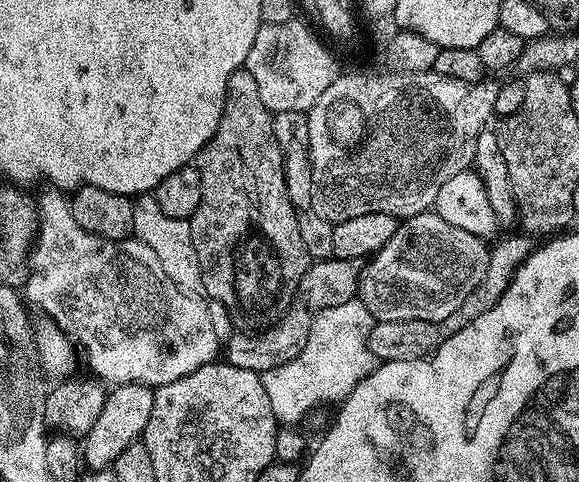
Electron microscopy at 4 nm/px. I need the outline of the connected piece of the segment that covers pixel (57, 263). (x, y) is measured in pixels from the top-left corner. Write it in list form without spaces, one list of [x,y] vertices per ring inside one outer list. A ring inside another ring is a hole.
[[[46,187],[42,194],[37,194],[36,206],[38,208],[38,234],[34,236],[34,243],[30,246],[30,263],[24,282],[25,300],[29,304],[31,301],[43,313],[41,316],[45,320],[53,322],[53,325],[65,337],[70,338],[80,350],[81,356],[82,353],[86,356],[86,365],[90,368],[87,370],[99,381],[110,387],[132,384],[149,385],[151,387],[167,385],[192,371],[196,371],[201,365],[211,364],[217,358],[214,357],[217,353],[219,356],[220,341],[218,345],[218,333],[214,330],[214,321],[210,318],[209,311],[198,302],[199,298],[197,296],[185,293],[179,285],[172,283],[172,279],[168,279],[168,275],[164,275],[164,267],[160,267],[160,259],[156,259],[156,251],[152,251],[152,247],[148,247],[144,242],[137,239],[113,241],[84,231],[84,227],[80,227],[80,223],[76,223],[76,219],[72,219],[70,206],[63,190]]]

